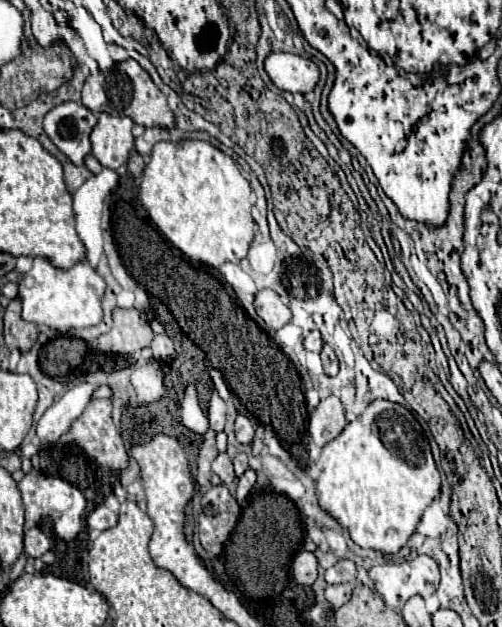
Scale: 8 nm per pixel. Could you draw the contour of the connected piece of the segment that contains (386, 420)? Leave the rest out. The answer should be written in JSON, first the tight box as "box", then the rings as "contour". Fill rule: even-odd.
{"box":[317,400,441,554],"contour":[[[389,400],[371,402],[357,420],[349,422],[345,430],[323,448],[321,458],[317,460],[317,470],[317,498],[321,508],[349,530],[349,536],[357,546],[379,550],[383,554],[395,554],[407,544],[425,508],[441,494],[441,478],[419,422],[405,406]],[[383,440],[393,440],[393,454],[385,448]]]}

